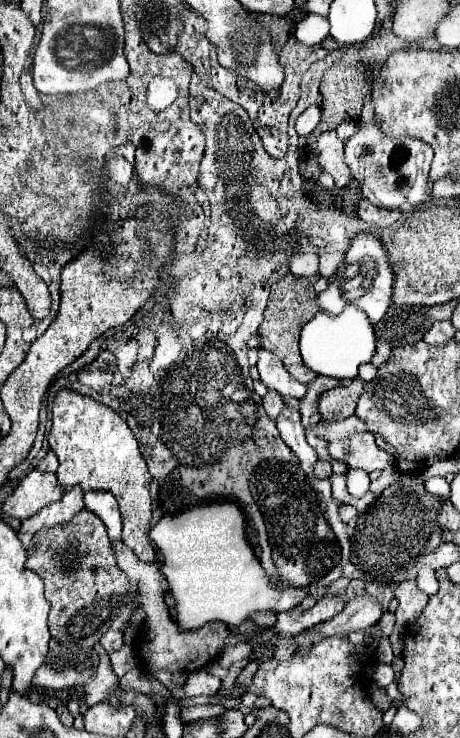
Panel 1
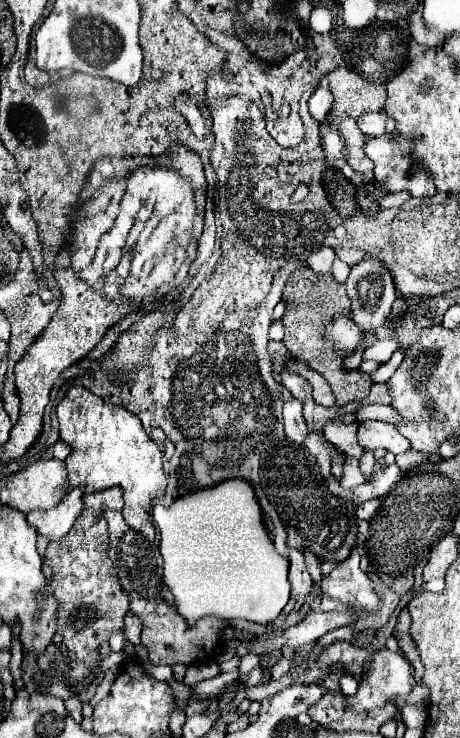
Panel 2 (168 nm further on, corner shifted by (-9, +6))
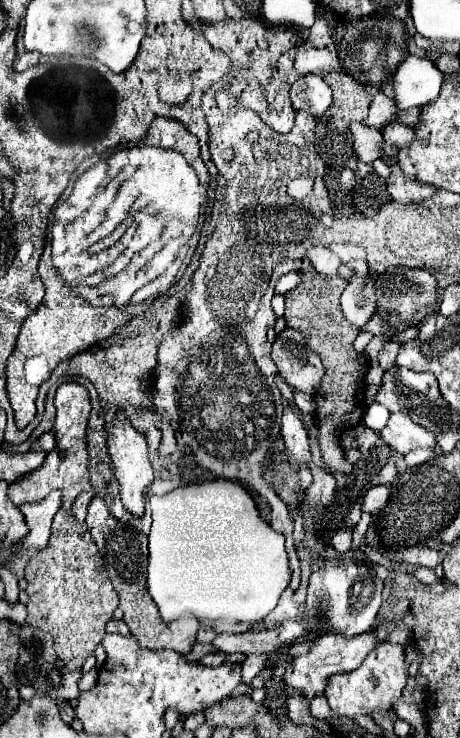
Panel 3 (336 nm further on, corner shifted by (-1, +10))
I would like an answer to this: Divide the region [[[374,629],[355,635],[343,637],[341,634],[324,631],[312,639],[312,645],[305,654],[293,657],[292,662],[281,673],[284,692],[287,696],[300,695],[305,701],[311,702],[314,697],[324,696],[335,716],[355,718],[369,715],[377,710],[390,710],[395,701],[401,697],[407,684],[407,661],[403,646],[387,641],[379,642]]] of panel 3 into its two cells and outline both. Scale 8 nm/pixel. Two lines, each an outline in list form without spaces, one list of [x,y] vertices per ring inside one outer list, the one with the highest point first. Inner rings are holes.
[[[374,629],[355,635],[343,637],[341,634],[324,631],[312,639],[312,645],[305,654],[293,657],[292,662],[281,673],[284,692],[287,696],[300,695],[305,701],[311,702],[314,697],[324,696],[328,680],[336,674],[345,674],[358,669],[364,658],[379,644]]]
[[[387,641],[379,642],[364,658],[364,662],[350,673],[336,674],[328,680],[325,697],[335,716],[355,718],[377,710],[390,710],[401,697],[407,684],[407,661],[403,646]]]

